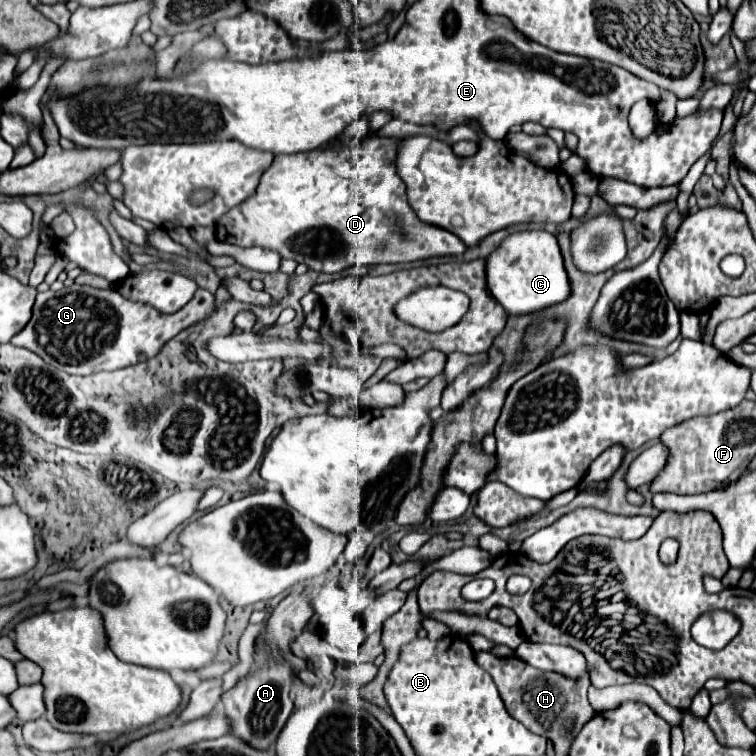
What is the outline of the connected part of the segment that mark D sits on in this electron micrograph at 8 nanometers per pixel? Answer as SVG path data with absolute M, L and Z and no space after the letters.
M363 138L361 146L353 150L311 150L295 152L287 156L275 156L273 164L263 172L255 194L223 214L215 226L215 238L219 242L235 244L241 248L259 246L277 252L283 260L291 258L299 264L307 264L315 272L341 272L349 266L371 264L399 264L415 262L431 256L463 254L465 244L451 232L421 222L407 204L405 184L397 176L395 156L399 142L395 138Z

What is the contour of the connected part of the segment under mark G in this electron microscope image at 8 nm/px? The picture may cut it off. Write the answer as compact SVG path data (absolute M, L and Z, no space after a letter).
M73 284L59 292L39 292L33 306L33 318L11 344L35 352L47 360L47 364L59 366L67 374L85 376L101 370L119 370L155 358L171 338L189 326L203 322L211 312L215 312L215 296L203 288L199 288L179 312L163 314L155 312L149 304L123 298L117 290Z

